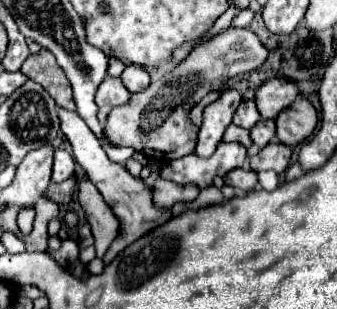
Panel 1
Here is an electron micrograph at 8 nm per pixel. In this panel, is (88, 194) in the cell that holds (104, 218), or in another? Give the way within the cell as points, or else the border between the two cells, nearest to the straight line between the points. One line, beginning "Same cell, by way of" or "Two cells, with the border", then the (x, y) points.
Same cell, by way of (94, 207)

